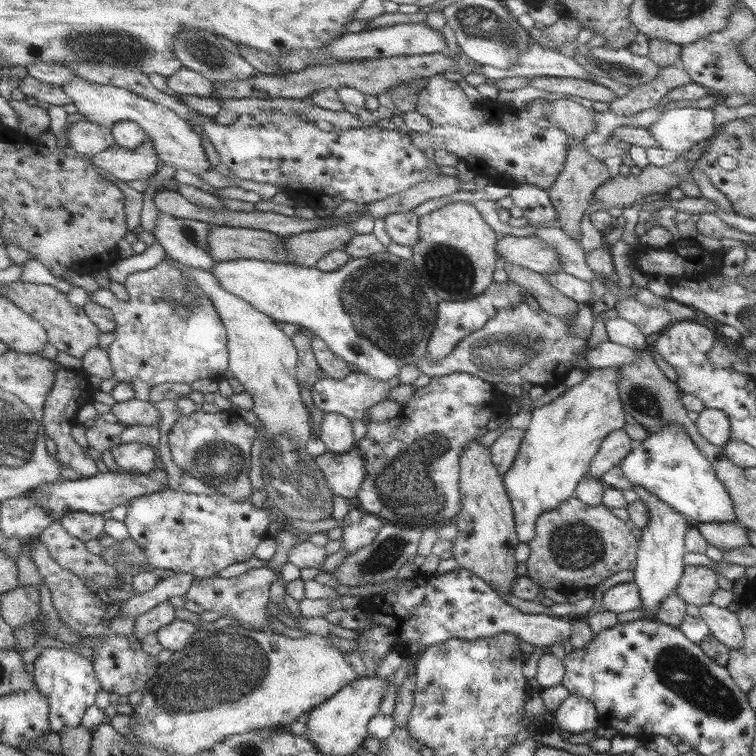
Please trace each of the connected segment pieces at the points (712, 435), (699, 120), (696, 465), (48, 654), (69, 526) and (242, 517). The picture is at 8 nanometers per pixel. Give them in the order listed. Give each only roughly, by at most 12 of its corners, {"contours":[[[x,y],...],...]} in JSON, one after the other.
{"contours":[[[704,409],[695,425],[718,448],[730,441],[731,422],[724,412]],[[713,107],[666,109],[648,132],[685,154],[714,136]],[[684,425],[661,426],[620,464],[691,524],[737,522]],[[44,648],[34,665],[51,732],[80,725],[103,690],[88,653]],[[72,512],[59,521],[84,542],[105,536],[108,516]],[[173,489],[128,502],[136,570],[214,577],[270,517],[250,500]]]}

